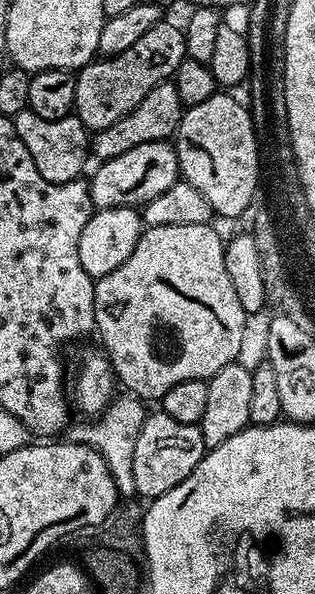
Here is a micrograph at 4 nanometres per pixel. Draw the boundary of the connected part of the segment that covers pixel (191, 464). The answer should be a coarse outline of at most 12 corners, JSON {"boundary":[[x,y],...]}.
{"boundary":[[147,414],[134,487],[161,497],[206,452],[199,425]]}

